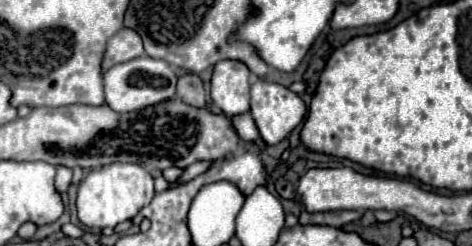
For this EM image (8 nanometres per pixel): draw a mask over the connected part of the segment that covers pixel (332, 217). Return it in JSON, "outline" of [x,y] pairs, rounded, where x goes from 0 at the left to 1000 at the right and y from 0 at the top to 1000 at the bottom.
{"outline":[[[640,850],[636,866],[636,907],[669,907],[669,915],[708,915],[708,923],[725,923],[742,898],[754,898],[763,874],[754,858],[691,858],[691,866],[648,866],[648,850]]]}

